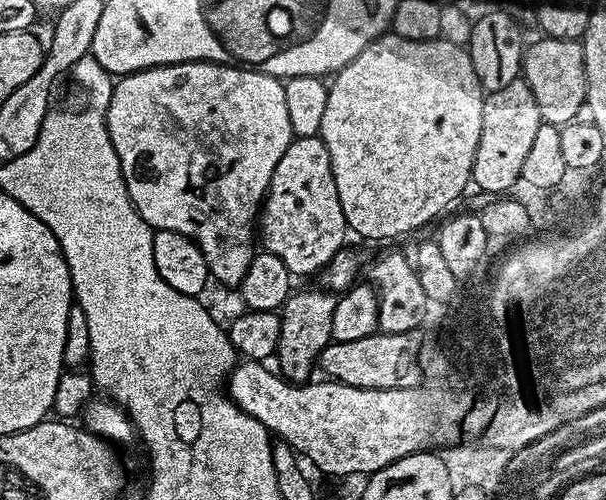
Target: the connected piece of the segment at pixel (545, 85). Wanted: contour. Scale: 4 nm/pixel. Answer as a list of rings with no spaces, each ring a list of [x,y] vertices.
[[[543,36],[538,43],[527,46],[521,59],[521,72],[535,104],[539,104],[542,122],[552,126],[566,126],[575,112],[585,103],[587,76],[585,75],[585,47],[577,40],[563,40]]]

